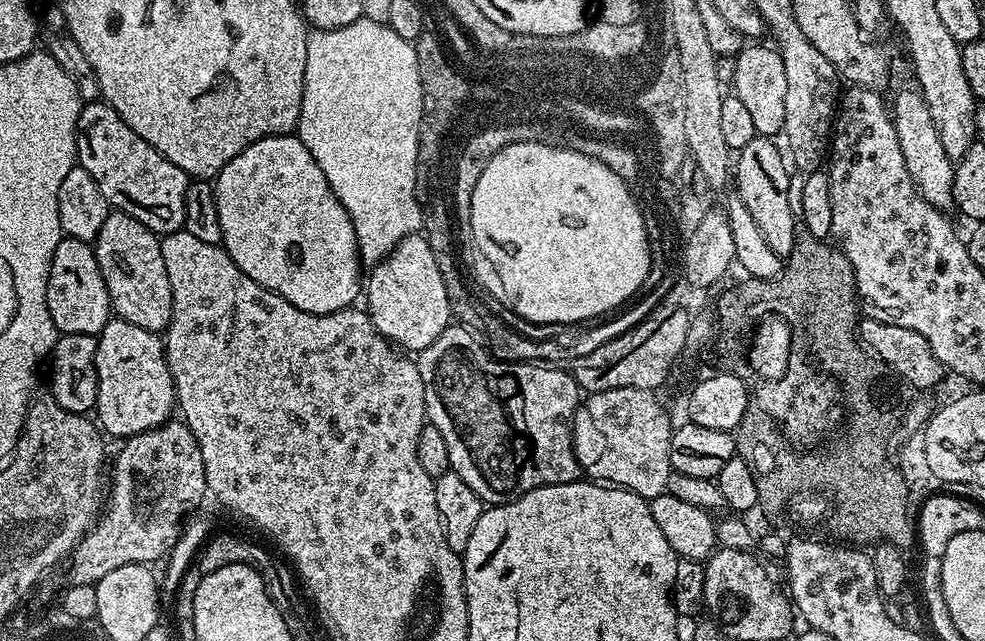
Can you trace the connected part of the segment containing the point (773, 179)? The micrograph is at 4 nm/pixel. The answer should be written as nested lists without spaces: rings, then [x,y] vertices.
[[[756,136],[750,142],[746,142],[744,148],[739,149],[738,155],[734,160],[734,186],[736,182],[734,192],[735,195],[742,198],[746,210],[750,210],[754,222],[758,222],[758,230],[762,230],[762,238],[766,238],[766,242],[770,245],[770,250],[774,250],[774,254],[786,258],[794,250],[798,239],[798,233],[796,233],[798,216],[789,205],[789,199],[787,198],[787,194],[790,191],[790,185],[788,185],[789,165],[786,163],[785,153],[782,151],[782,148],[782,153],[780,153],[780,148],[776,143],[775,139],[766,136]]]

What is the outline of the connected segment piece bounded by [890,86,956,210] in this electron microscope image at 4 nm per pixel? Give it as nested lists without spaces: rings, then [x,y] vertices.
[[[919,87],[904,88],[893,100],[890,100],[892,125],[898,134],[898,146],[902,146],[902,158],[906,158],[906,170],[914,186],[930,202],[930,206],[941,210],[953,207],[952,191],[954,190],[954,162],[942,150],[942,141],[938,139],[938,130],[934,118],[930,118],[930,106],[926,106],[924,95]]]

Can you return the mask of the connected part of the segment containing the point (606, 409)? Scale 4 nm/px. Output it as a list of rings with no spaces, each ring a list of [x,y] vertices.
[[[615,388],[590,392],[583,397],[572,419],[572,445],[580,471],[589,481],[625,488],[649,502],[667,493],[667,479],[673,472],[670,438],[674,429],[669,409],[656,401],[656,395],[647,388]]]

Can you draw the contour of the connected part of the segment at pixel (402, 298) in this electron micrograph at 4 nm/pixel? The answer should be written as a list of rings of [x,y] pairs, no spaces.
[[[403,239],[399,251],[387,263],[377,264],[366,276],[366,296],[368,305],[366,311],[372,320],[377,332],[381,332],[397,349],[408,354],[419,354],[426,346],[430,346],[440,337],[442,330],[450,326],[452,311],[450,302],[446,298],[446,286],[437,266],[433,264],[431,252],[428,252],[427,243],[423,240]]]

